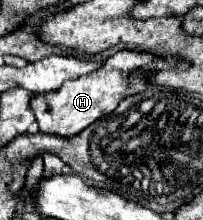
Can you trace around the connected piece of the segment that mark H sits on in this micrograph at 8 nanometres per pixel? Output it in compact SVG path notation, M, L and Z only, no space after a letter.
M119 50L111 58L107 58L101 66L101 70L95 70L93 74L85 74L77 80L69 80L61 86L61 90L55 90L53 94L33 94L31 98L31 110L35 112L39 130L45 134L55 134L61 138L73 138L73 134L79 134L89 124L93 124L97 118L111 114L117 104L125 98L127 90L127 74L131 70L147 66L155 56L147 52L131 52L131 50Z

